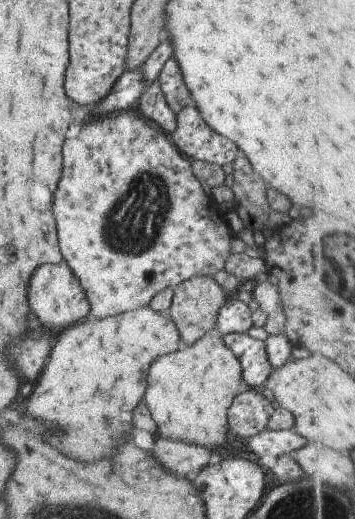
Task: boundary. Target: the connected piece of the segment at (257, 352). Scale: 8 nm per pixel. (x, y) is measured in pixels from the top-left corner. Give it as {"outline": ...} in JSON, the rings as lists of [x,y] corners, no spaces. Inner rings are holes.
{"outline":[[[246,333],[222,335],[222,342],[238,358],[241,380],[249,388],[259,389],[272,371],[265,352],[265,344]]]}

